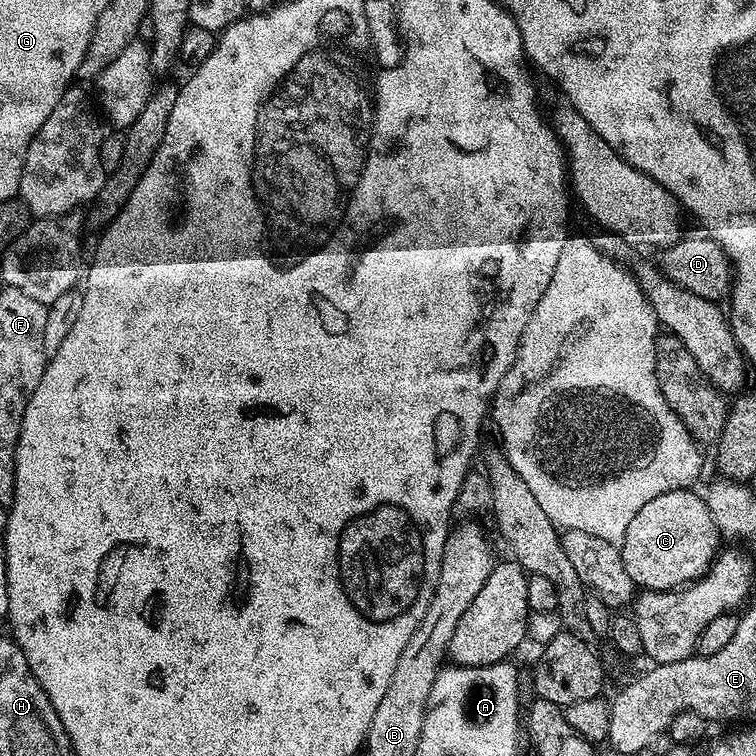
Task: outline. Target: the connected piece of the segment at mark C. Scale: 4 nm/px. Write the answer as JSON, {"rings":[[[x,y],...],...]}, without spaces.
{"rings":[[[679,488],[666,494],[658,494],[651,502],[646,502],[638,514],[626,526],[623,544],[619,545],[622,562],[626,562],[626,574],[636,583],[637,589],[649,592],[667,592],[681,586],[687,586],[694,580],[700,579],[721,551],[722,534],[716,529],[714,518],[710,518],[710,510],[706,506],[703,495],[699,491]]]}

